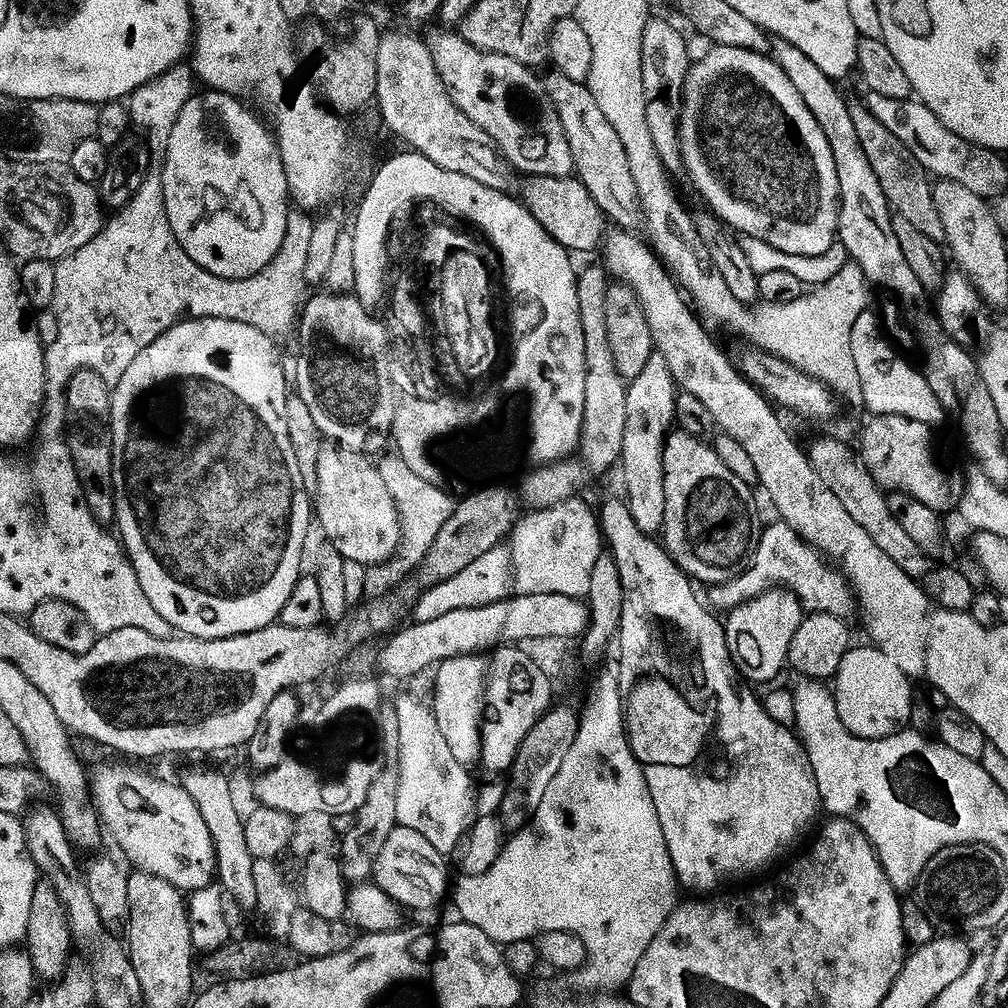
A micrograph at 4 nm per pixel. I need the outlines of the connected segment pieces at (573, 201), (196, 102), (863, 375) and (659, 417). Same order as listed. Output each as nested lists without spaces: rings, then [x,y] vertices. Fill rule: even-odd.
[[[527,174],[519,177],[520,181],[514,189],[515,195],[530,214],[558,242],[562,247],[567,248],[569,253],[592,252],[601,247],[606,235],[606,217],[603,210],[590,198],[590,190],[582,186],[582,182],[576,179],[575,175],[570,176],[547,176],[538,174],[529,176]]]
[[[204,90],[201,96],[200,93],[193,94],[186,102],[186,106],[182,106],[182,114],[178,114],[178,118],[174,122],[174,130],[170,130],[170,138],[162,153],[164,168],[162,167],[160,172],[160,182],[164,185],[164,209],[168,215],[174,238],[182,246],[182,250],[186,250],[186,254],[190,254],[190,258],[194,258],[194,262],[198,262],[198,266],[210,270],[210,274],[231,280],[241,280],[258,274],[270,263],[274,254],[278,254],[278,250],[282,246],[282,234],[286,234],[286,222],[290,211],[290,193],[284,173],[284,164],[280,161],[280,149],[276,147],[273,133],[269,131],[266,124],[266,129],[264,129],[263,122],[244,104],[247,103],[243,99],[231,96],[229,92]]]
[[[872,310],[858,314],[850,330],[850,350],[854,354],[854,370],[858,370],[858,382],[862,386],[862,404],[869,408],[869,413],[877,416],[898,414],[929,426],[937,426],[946,420],[944,407],[938,398],[934,398],[934,390],[930,390],[930,382],[926,382],[923,371],[892,349],[891,342],[880,329],[879,318]]]
[[[655,350],[648,357],[646,366],[626,387],[626,426],[618,461],[618,468],[624,471],[622,496],[630,510],[630,518],[634,518],[638,530],[656,534],[664,526],[666,494],[662,474],[662,450],[664,438],[674,424],[678,389],[666,364],[666,358]]]

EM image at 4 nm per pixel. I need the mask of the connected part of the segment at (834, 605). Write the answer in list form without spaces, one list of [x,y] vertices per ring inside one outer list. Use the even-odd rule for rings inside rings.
[[[783,522],[775,523],[769,528],[767,525],[761,531],[760,541],[756,543],[756,550],[750,557],[752,565],[745,572],[737,571],[723,584],[711,585],[707,589],[707,603],[713,609],[731,610],[743,600],[749,600],[762,591],[779,586],[794,593],[799,598],[800,605],[808,612],[825,612],[843,618],[850,617],[851,612],[855,613],[858,605],[844,573],[835,563],[829,562],[819,548],[803,540],[790,525]]]

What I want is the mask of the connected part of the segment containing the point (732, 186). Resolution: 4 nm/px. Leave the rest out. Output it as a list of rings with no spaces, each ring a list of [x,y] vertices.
[[[712,44],[701,54],[700,57],[693,59],[688,66],[686,74],[686,82],[684,83],[684,92],[680,95],[680,158],[682,161],[683,171],[688,171],[688,176],[692,179],[694,187],[700,191],[700,196],[706,203],[712,207],[712,212],[720,220],[725,220],[734,231],[740,232],[741,237],[749,236],[750,238],[758,238],[762,242],[766,242],[770,246],[774,246],[778,250],[782,250],[786,254],[794,254],[795,256],[817,256],[822,254],[822,250],[826,250],[836,240],[836,210],[840,199],[840,191],[838,190],[838,174],[834,170],[834,154],[830,154],[830,142],[826,142],[826,134],[822,134],[822,126],[818,126],[818,122],[814,122],[814,114],[810,114],[810,110],[806,110],[806,102],[802,102],[798,89],[790,82],[790,78],[786,78],[786,70],[782,70],[782,66],[778,66],[771,55],[755,52],[754,50],[742,50],[742,46],[722,46],[721,44]]]

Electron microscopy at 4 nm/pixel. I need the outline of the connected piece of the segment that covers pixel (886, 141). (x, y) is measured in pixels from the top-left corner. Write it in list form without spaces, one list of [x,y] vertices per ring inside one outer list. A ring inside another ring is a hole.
[[[849,97],[847,109],[850,118],[853,119],[858,142],[861,143],[862,150],[865,151],[866,158],[869,159],[870,166],[873,167],[874,174],[877,175],[878,182],[881,183],[882,192],[887,198],[889,207],[897,215],[909,220],[924,236],[939,244],[943,243],[945,230],[942,227],[938,210],[934,209],[929,173],[921,166],[914,154],[899,141],[898,136],[883,126],[874,114],[870,114],[865,101]]]

